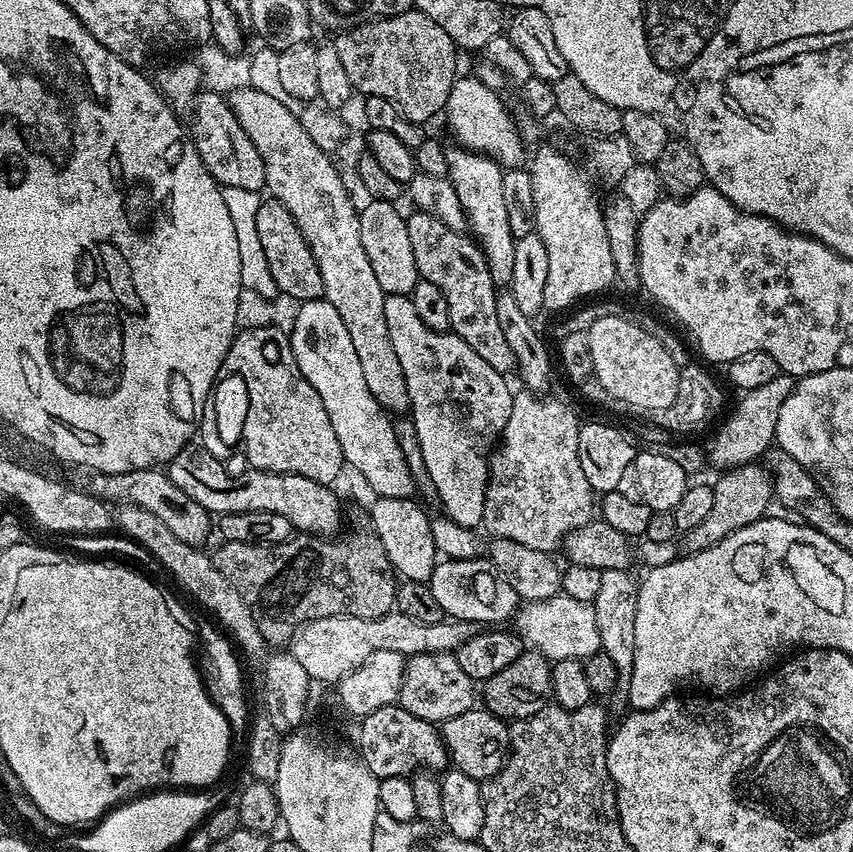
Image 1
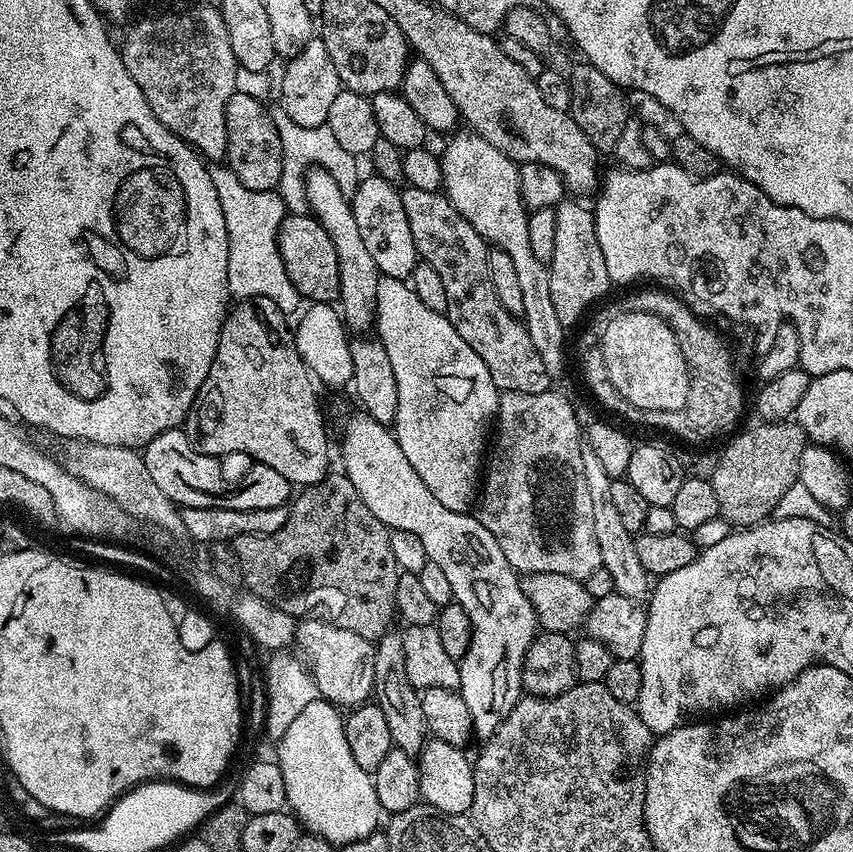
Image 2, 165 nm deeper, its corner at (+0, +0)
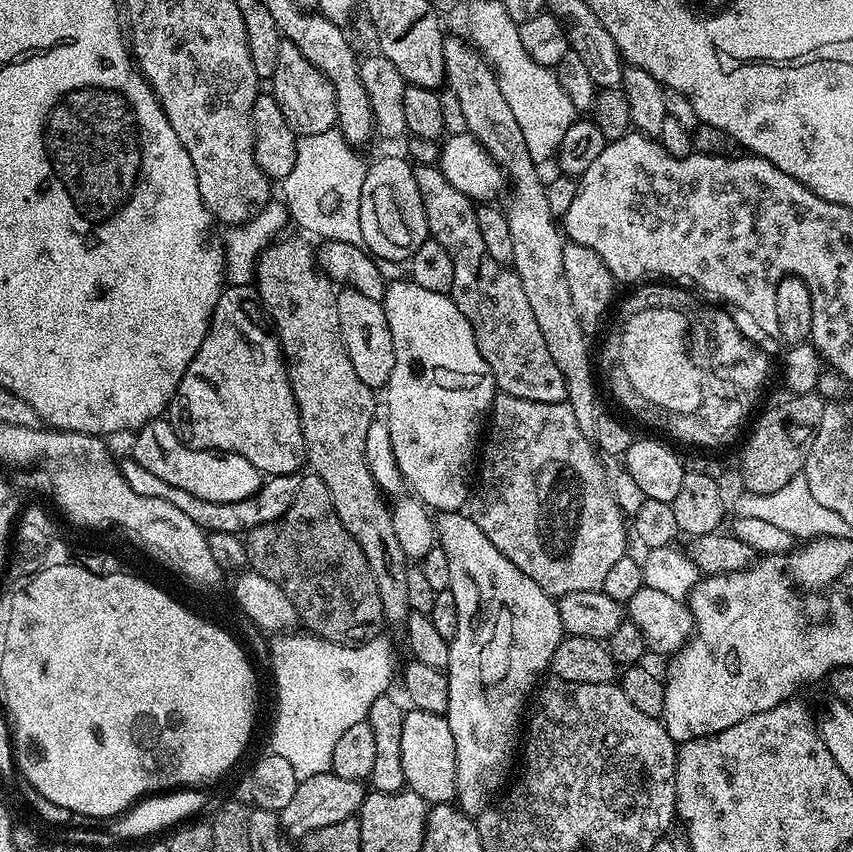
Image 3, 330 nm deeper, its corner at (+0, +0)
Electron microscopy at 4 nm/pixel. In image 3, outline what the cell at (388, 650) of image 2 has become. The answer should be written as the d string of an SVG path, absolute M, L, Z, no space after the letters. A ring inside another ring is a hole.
M303 235L276 238L265 248L256 262L254 287L260 295L260 303L274 325L276 337L280 339L280 351L284 353L284 367L288 370L288 381L294 394L294 402L300 411L300 425L304 435L306 464L322 482L326 482L326 490L330 490L330 502L334 502L334 510L342 522L342 526L362 546L362 554L366 554L366 562L370 566L370 574L374 574L374 582L378 582L378 598L382 598L382 610L385 621L389 625L403 625L412 611L410 606L410 589L406 586L406 574L410 561L402 554L402 545L394 535L394 518L389 501L380 485L374 482L374 474L370 474L370 466L366 466L366 430L370 430L370 422L377 415L377 393L354 371L354 362L350 362L350 354L346 350L346 342L342 338L342 330L338 322L337 289L333 281L320 271L314 255L314 248L307 244Z

